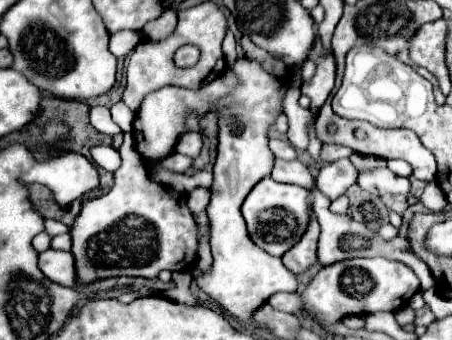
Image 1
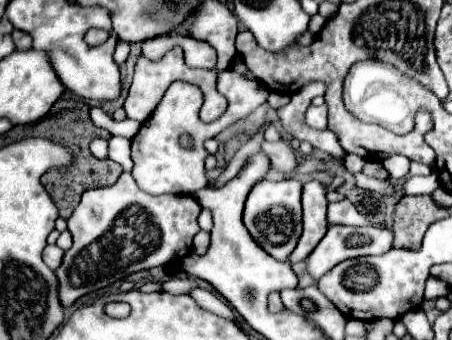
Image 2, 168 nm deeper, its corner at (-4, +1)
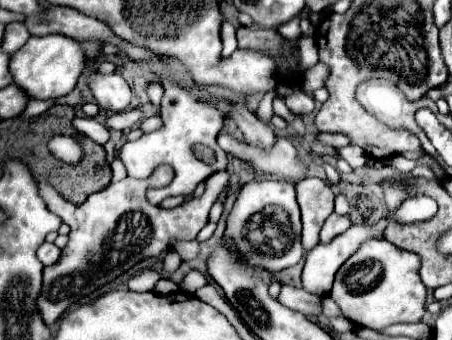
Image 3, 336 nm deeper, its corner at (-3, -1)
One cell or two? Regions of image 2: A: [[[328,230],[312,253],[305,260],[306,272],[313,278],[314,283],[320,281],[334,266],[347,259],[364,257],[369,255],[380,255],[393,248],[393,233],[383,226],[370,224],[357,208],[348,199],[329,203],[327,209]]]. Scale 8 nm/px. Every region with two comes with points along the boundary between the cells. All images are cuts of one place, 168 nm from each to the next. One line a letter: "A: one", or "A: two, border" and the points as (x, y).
A: two, border (369, 224), (349, 224), (329, 225)

